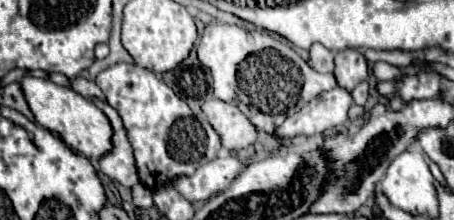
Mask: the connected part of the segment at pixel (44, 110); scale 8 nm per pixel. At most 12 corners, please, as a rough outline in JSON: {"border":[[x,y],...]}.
{"border":[[26,76],[40,126],[74,152],[112,150],[110,120],[72,88]]}

